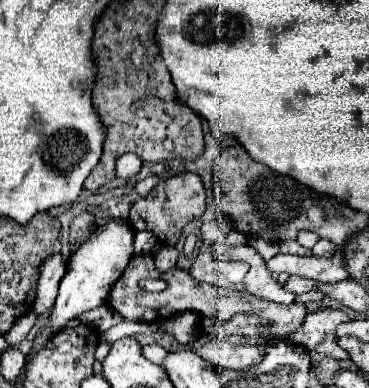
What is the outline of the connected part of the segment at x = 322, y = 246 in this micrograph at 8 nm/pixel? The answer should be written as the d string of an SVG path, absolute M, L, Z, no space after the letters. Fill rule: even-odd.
M321 238L321 240L313 246L313 254L315 254L315 256L329 258L329 256L333 256L335 252L337 252L337 246L335 246L331 240L325 240L325 238Z

